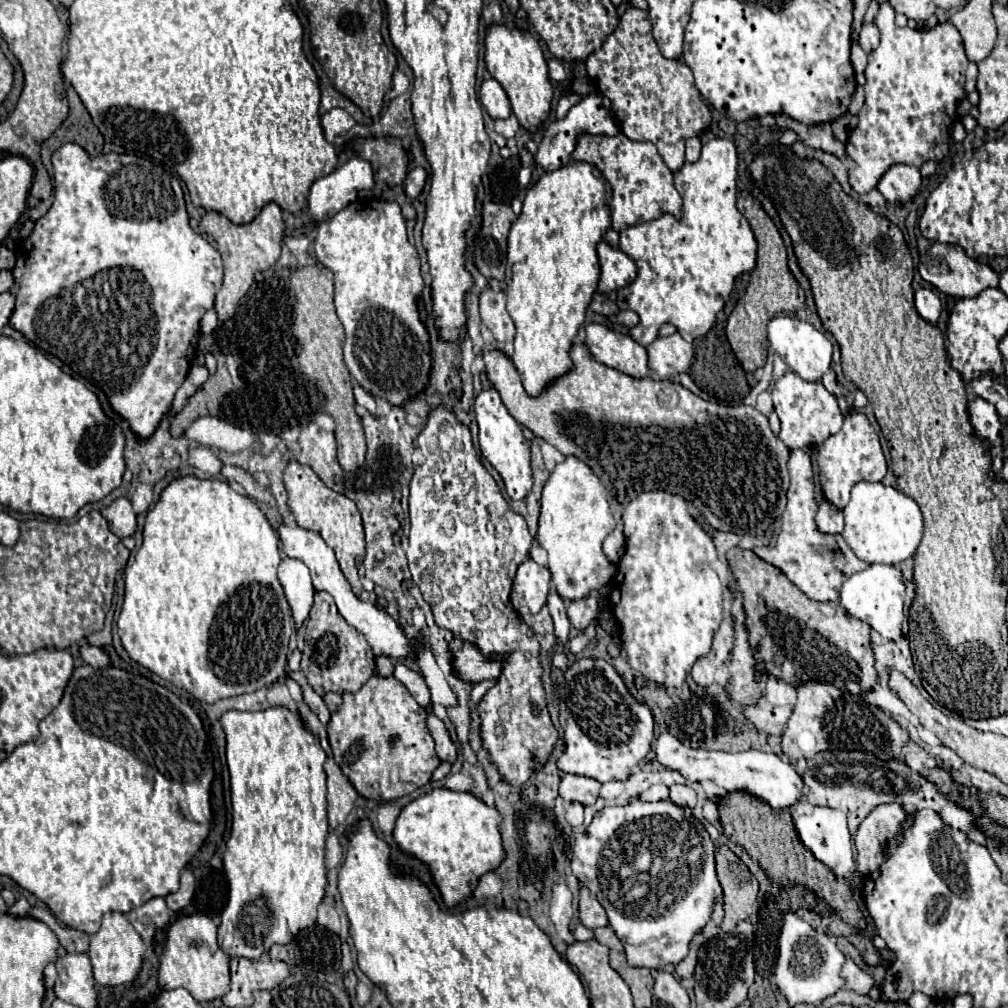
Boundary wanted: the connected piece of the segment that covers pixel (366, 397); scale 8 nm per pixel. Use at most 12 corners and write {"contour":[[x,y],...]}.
{"contour":[[354,384],[354,396],[374,418],[378,418],[378,408],[374,398]]}

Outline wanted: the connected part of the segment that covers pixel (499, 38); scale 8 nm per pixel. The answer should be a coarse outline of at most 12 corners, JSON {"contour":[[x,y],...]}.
{"contour":[[488,26],[484,62],[534,132],[552,84],[528,30]]}

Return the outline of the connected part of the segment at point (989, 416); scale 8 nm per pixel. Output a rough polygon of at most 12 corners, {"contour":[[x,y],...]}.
{"contour":[[968,402],[976,434],[990,444],[1002,438],[1004,422],[990,402]]}

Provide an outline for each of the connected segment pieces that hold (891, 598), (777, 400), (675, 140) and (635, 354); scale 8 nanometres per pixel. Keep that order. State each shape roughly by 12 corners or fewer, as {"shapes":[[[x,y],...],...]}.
{"shapes":[[[870,564],[840,588],[840,606],[890,640],[902,636],[906,584]],[[786,372],[772,388],[780,440],[808,450],[840,430],[836,398]],[[628,6],[586,60],[620,130],[670,170],[712,112]],[[602,324],[586,326],[598,362],[638,380],[650,376],[648,352]]]}

